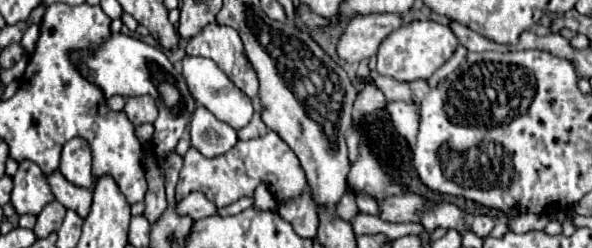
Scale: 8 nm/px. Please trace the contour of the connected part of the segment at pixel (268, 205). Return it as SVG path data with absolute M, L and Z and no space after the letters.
M262 183L256 193L254 193L254 207L256 209L262 209L262 211L276 211L276 199L270 195L266 183Z

